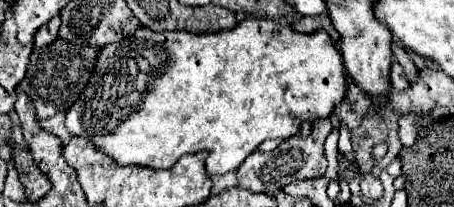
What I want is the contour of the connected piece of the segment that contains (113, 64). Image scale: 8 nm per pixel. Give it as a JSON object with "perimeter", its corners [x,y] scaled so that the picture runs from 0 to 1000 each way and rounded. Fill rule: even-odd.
{"perimeter":[[[559,82],[529,101],[520,140],[441,169],[344,159],[308,130],[273,198],[225,237],[189,430],[145,546],[145,623],[154,652],[194,671],[260,797],[370,816],[401,749],[458,729],[454,836],[467,855],[524,816],[577,681],[643,662],[670,575],[722,565],[758,449],[762,343],[753,266],[709,140],[670,169],[630,111]]]}

